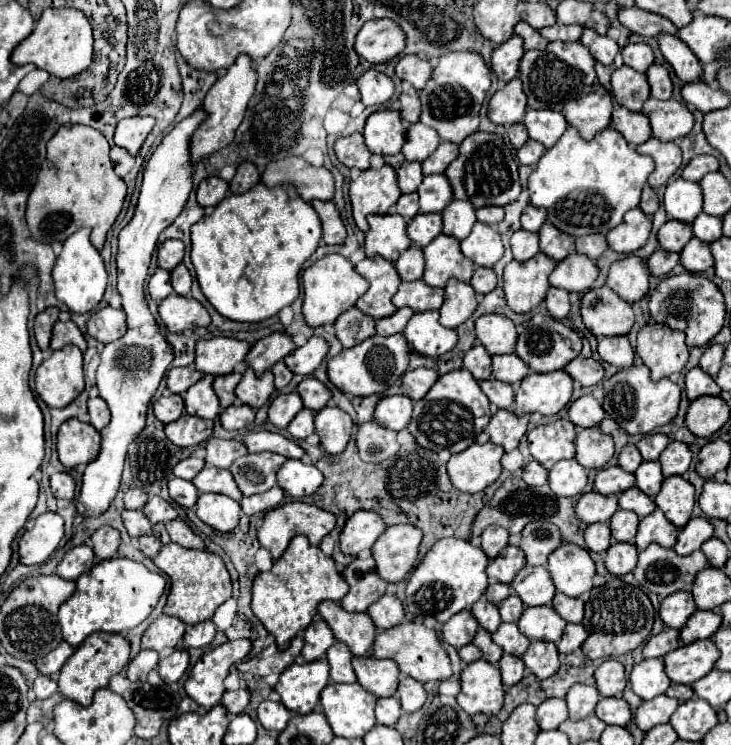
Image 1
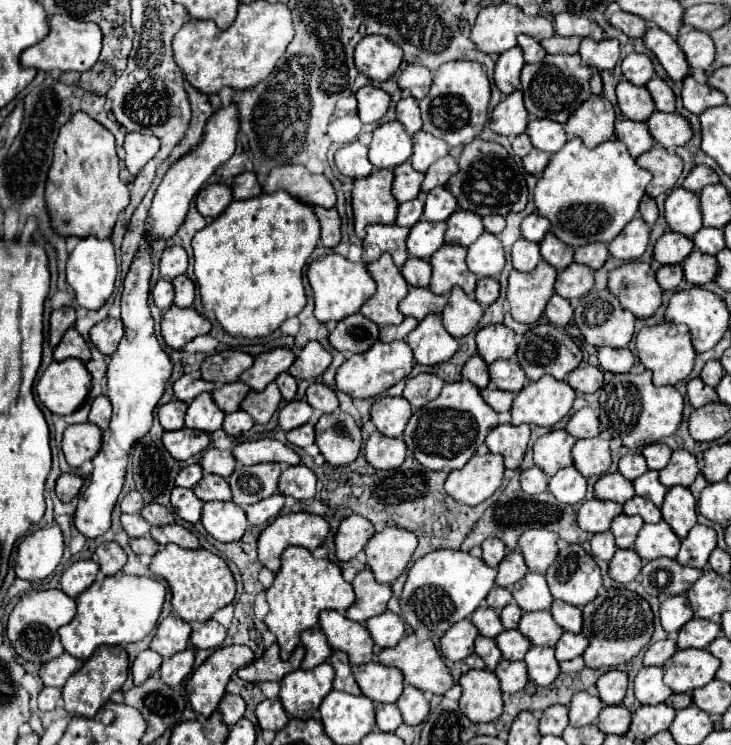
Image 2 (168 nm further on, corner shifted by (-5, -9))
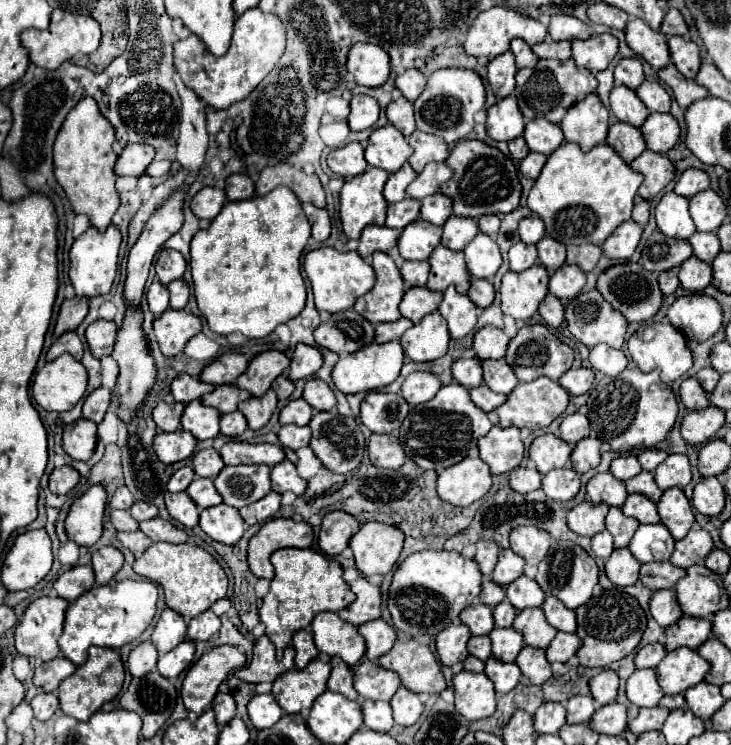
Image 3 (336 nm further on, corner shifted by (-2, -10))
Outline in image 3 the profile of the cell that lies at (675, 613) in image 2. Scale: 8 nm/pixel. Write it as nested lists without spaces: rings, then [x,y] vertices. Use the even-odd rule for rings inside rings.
[[[674,589],[656,591],[650,599],[650,613],[656,619],[656,623],[664,629],[670,627],[672,623],[676,623],[682,617],[682,609],[678,605],[676,591]]]

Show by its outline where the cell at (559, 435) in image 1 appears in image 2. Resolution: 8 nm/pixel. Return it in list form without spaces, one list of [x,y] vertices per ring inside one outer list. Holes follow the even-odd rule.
[[[553,430],[545,436],[541,436],[535,446],[535,464],[547,474],[553,476],[559,468],[571,466],[571,448],[575,444],[575,438],[571,438],[565,430]]]

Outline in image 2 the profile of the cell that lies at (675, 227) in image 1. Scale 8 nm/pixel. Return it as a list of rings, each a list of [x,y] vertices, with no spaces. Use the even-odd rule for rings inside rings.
[[[665,232],[657,238],[653,246],[653,260],[661,266],[681,264],[693,250],[693,240],[677,232]]]

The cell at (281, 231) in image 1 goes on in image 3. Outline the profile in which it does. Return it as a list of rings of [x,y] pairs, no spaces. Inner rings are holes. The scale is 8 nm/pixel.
[[[276,187],[264,197],[226,203],[208,229],[200,229],[190,243],[190,267],[194,295],[200,313],[214,333],[230,335],[240,331],[256,339],[270,335],[280,323],[294,319],[306,303],[306,285],[300,275],[300,255],[310,239],[310,223],[300,201],[288,187]]]

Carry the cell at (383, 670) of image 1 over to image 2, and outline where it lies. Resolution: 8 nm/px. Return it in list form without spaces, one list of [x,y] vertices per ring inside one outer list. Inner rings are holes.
[[[367,662],[361,666],[353,666],[353,676],[361,688],[361,692],[373,702],[397,702],[403,692],[403,674],[399,668],[387,668],[379,662]],[[379,698],[395,698],[395,700],[379,700]]]

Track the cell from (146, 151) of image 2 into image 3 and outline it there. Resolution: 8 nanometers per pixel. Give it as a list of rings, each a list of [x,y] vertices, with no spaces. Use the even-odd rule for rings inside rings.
[[[130,143],[124,147],[124,151],[120,153],[118,161],[116,161],[116,175],[142,175],[146,171],[146,167],[152,163],[156,149],[152,145],[144,145],[144,143]]]

